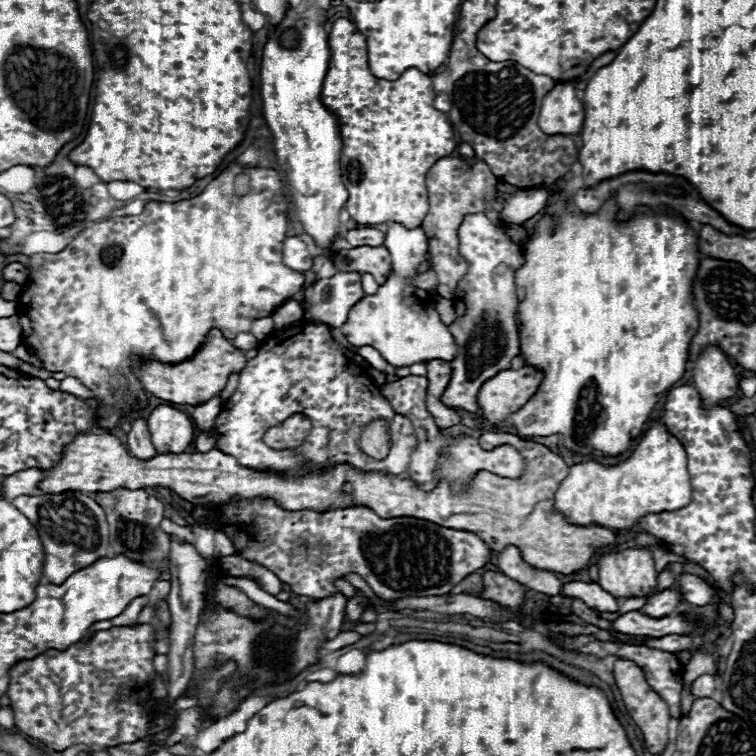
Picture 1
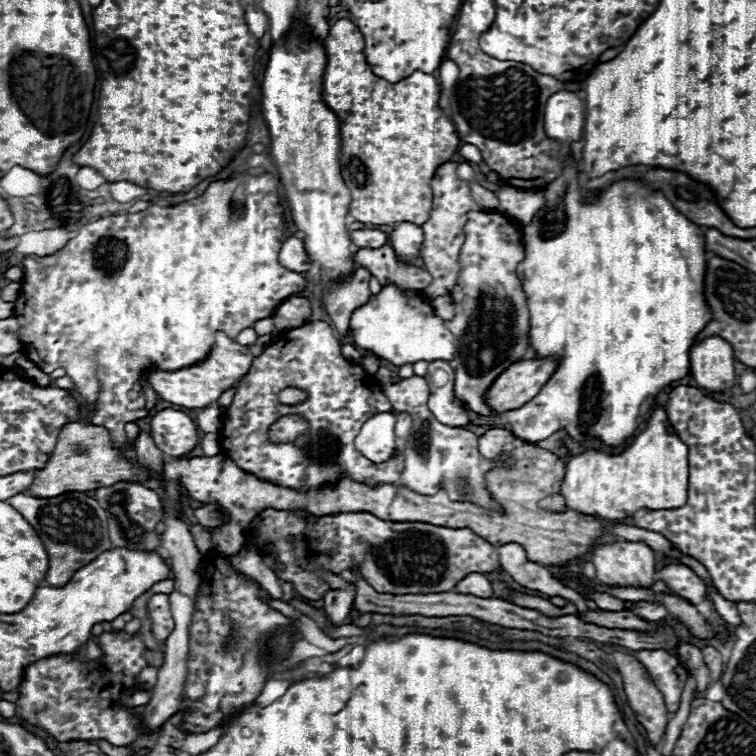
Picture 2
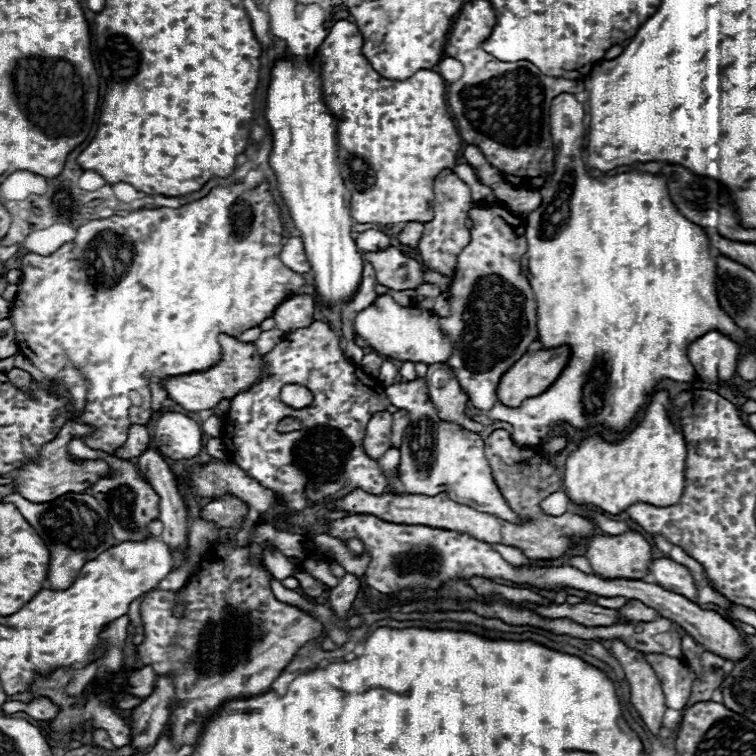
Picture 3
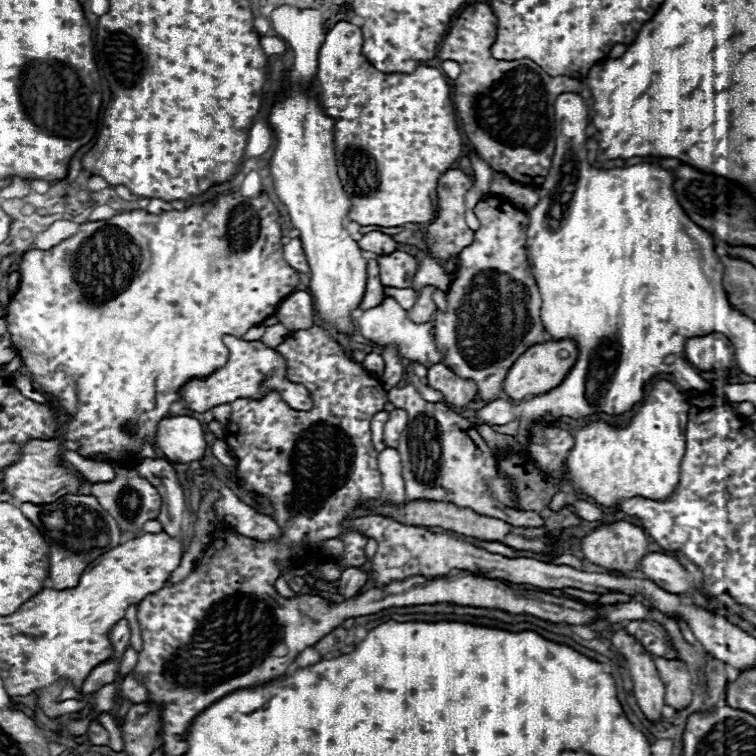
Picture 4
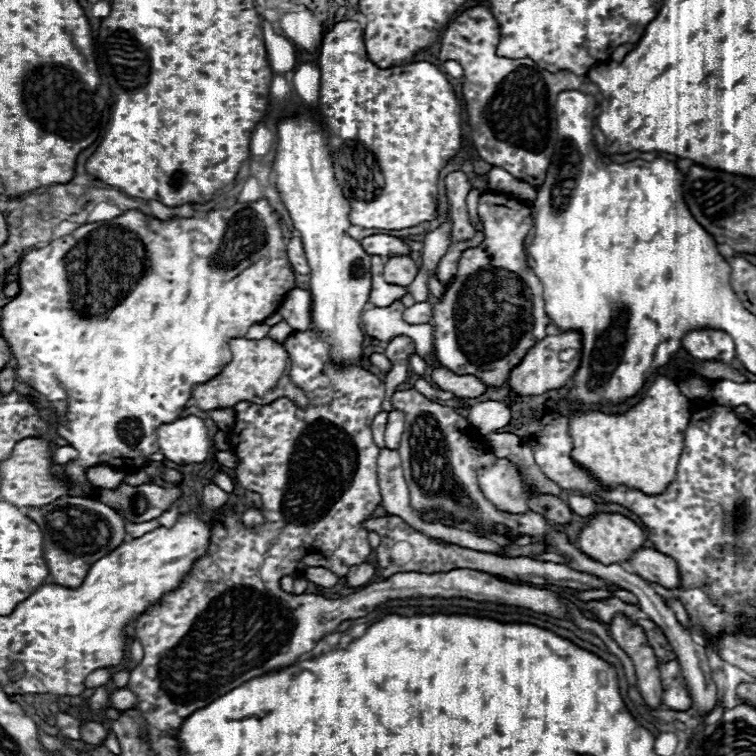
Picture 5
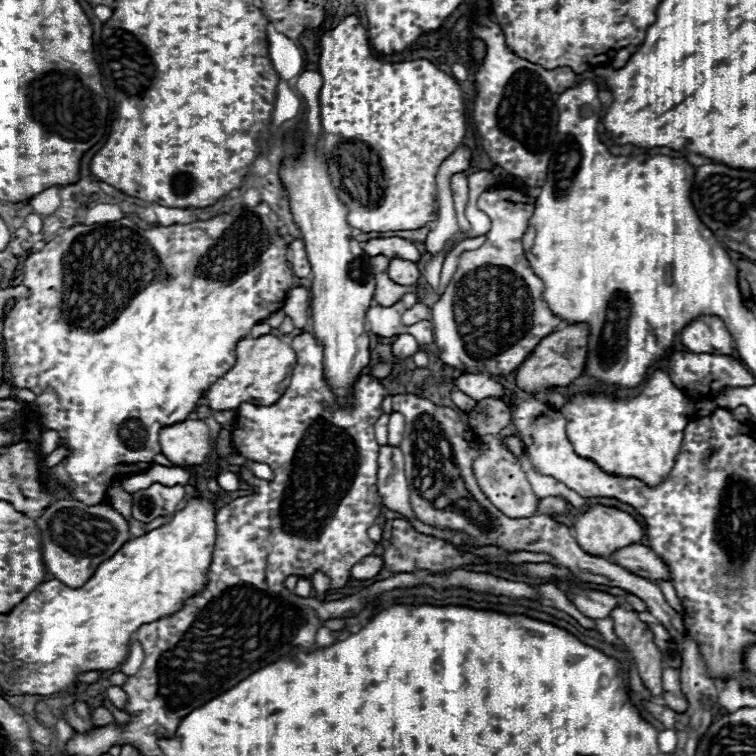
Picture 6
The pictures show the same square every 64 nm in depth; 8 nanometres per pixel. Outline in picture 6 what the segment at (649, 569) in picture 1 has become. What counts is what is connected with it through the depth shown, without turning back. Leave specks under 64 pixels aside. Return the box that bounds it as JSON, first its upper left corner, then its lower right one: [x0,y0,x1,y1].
[574,506,644,558]

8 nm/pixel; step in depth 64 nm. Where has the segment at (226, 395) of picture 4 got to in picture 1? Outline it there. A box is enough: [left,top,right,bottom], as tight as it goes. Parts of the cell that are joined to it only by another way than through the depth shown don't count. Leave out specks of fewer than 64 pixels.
[130,330,246,404]

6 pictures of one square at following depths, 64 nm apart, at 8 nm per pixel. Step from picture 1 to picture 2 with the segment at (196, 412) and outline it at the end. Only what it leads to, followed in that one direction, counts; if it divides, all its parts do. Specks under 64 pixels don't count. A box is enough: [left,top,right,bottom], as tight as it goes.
[196,406,222,434]

